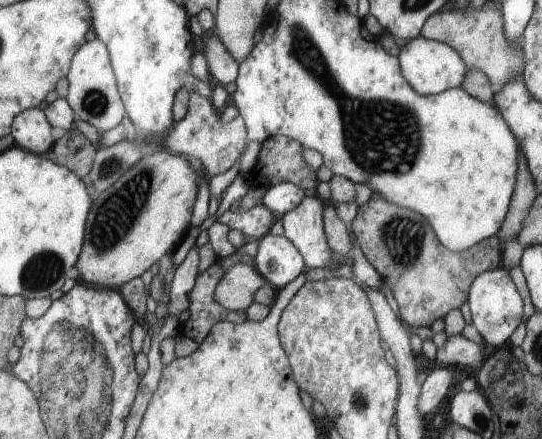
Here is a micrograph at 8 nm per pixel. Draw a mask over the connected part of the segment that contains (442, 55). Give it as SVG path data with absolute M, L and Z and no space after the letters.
M421 36L409 39L409 42L400 48L398 59L401 63L402 75L422 95L436 95L447 89L461 87L469 69L462 55L454 47Z

